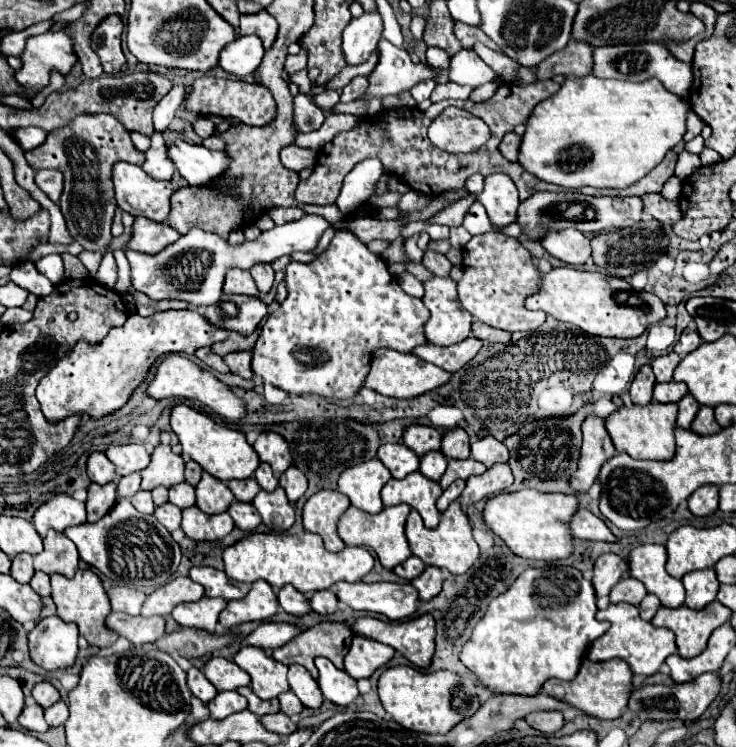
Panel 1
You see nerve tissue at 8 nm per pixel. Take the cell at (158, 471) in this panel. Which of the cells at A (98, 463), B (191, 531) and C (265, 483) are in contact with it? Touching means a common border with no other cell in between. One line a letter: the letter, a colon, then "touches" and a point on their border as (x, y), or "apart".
A: apart
B: apart
C: apart

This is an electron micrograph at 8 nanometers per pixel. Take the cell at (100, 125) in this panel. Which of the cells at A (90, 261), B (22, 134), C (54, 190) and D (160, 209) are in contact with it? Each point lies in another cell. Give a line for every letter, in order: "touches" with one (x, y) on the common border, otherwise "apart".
A: touches (96, 251)
B: touches (38, 145)
C: touches (60, 174)
D: touches (112, 179)

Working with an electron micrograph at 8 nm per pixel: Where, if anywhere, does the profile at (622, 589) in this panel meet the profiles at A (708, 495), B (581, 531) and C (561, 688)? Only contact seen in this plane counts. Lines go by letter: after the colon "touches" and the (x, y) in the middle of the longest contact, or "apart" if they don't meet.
A: apart
B: apart
C: apart

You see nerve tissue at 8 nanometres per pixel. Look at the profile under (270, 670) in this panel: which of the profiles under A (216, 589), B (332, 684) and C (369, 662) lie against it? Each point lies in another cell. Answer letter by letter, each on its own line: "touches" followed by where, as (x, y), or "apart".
A: apart
B: apart
C: apart

